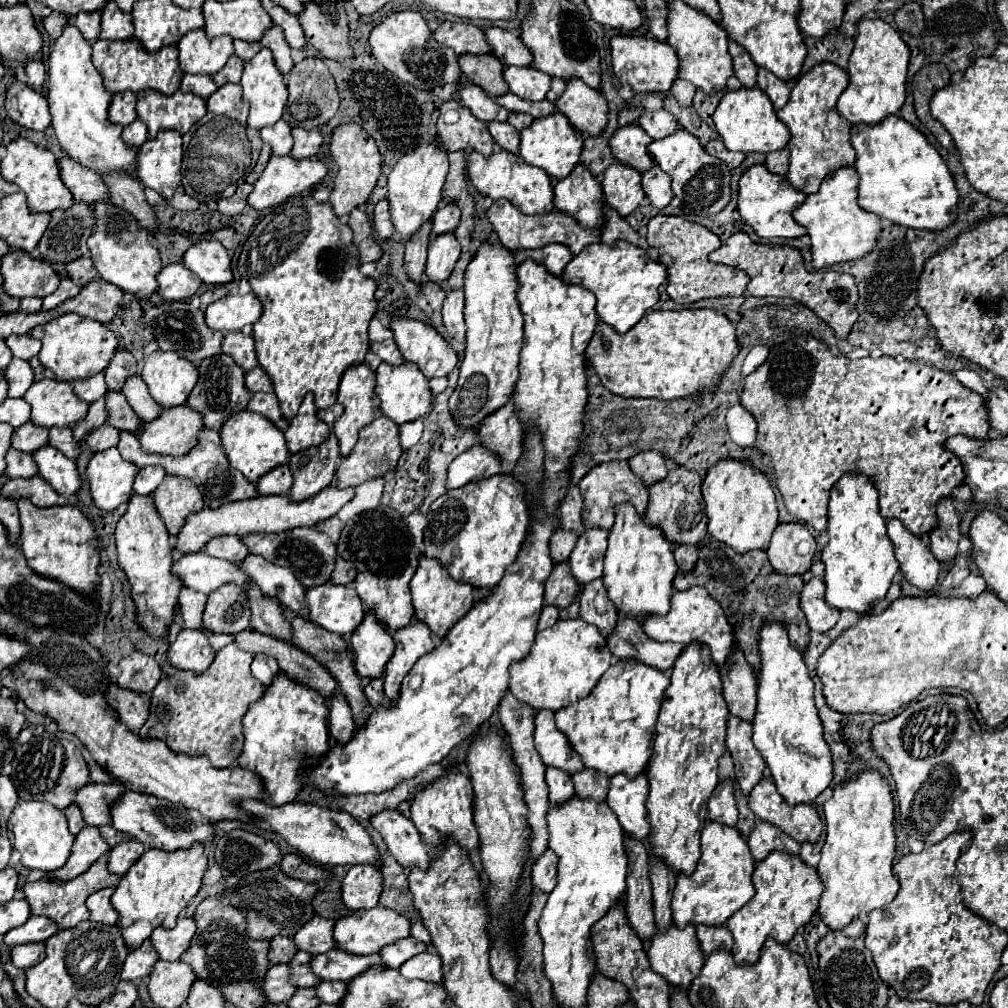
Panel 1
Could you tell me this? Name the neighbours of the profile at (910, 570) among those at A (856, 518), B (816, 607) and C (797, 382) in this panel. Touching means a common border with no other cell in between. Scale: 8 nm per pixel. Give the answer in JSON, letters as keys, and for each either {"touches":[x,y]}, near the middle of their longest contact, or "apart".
{"A":{"touches":[893,547]},"B":"apart","C":{"touches":[905,527]}}

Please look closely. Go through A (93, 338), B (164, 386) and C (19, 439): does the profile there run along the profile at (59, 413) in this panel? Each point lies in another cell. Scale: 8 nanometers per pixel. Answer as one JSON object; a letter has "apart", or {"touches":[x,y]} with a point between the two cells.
{"A":{"touches":[74,390]},"B":"apart","C":{"touches":[38,425]}}

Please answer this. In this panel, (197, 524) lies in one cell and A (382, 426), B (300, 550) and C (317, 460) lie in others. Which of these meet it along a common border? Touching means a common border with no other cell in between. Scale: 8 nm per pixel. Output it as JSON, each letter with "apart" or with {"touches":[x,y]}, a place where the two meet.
{"A":{"touches":[345,488]},"B":{"touches":[277,532]},"C":{"touches":[308,497]}}

